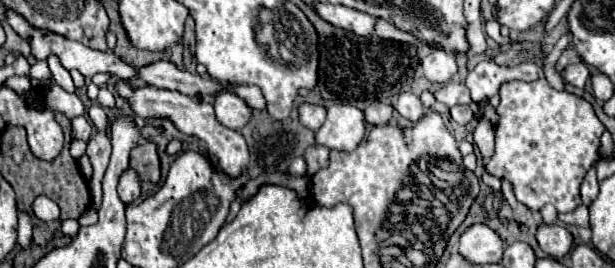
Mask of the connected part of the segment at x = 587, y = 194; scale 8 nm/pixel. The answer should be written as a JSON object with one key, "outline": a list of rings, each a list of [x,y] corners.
{"outline":[[[592,166],[590,170],[586,174],[586,180],[584,178],[581,187],[580,187],[580,194],[583,204],[589,206],[591,202],[597,197],[599,193],[599,181],[596,179],[588,178],[591,176],[591,173],[595,172],[595,166]]]}

